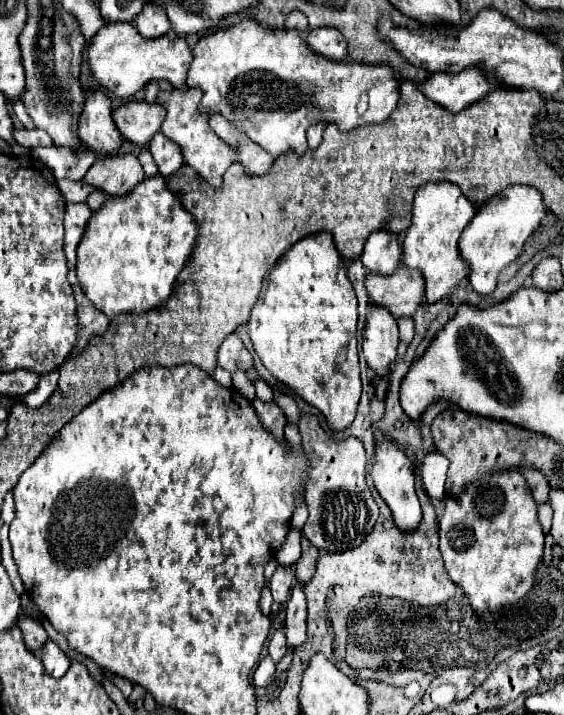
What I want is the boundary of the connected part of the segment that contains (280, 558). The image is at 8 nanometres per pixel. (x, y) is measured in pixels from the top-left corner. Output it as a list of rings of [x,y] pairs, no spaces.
[[[290,529],[286,543],[276,551],[274,557],[276,557],[278,565],[286,565],[286,567],[294,565],[300,559],[300,531]]]

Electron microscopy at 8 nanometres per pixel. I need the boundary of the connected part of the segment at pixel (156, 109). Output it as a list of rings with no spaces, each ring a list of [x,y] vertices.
[[[132,101],[114,109],[112,119],[122,137],[136,145],[148,145],[150,139],[160,131],[164,115],[164,107],[156,103]]]

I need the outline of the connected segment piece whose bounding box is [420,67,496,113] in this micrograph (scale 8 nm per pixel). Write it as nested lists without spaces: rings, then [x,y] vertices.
[[[468,67],[468,71],[460,71],[456,75],[430,73],[420,89],[424,89],[428,99],[440,103],[452,113],[458,113],[470,103],[480,101],[484,95],[488,95],[488,91],[496,89],[496,85],[490,83],[480,69]]]

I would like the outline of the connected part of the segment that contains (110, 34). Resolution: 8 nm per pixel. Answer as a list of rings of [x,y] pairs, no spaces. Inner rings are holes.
[[[108,23],[92,37],[88,45],[88,65],[94,81],[102,89],[122,99],[134,97],[146,83],[154,79],[168,79],[176,89],[186,89],[186,73],[190,63],[192,51],[180,35],[170,31],[162,37],[146,39],[132,23]]]

